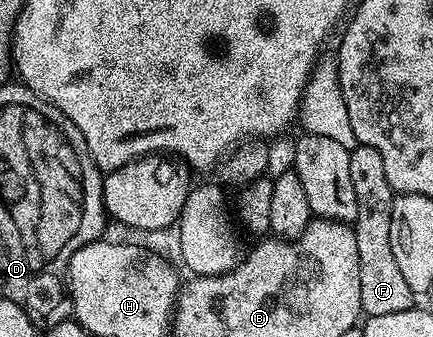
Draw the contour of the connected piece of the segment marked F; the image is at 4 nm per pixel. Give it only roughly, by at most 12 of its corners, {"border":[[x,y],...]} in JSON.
{"border":[[375,148],[350,150],[352,227],[367,317],[415,307],[392,254],[392,206]]}

